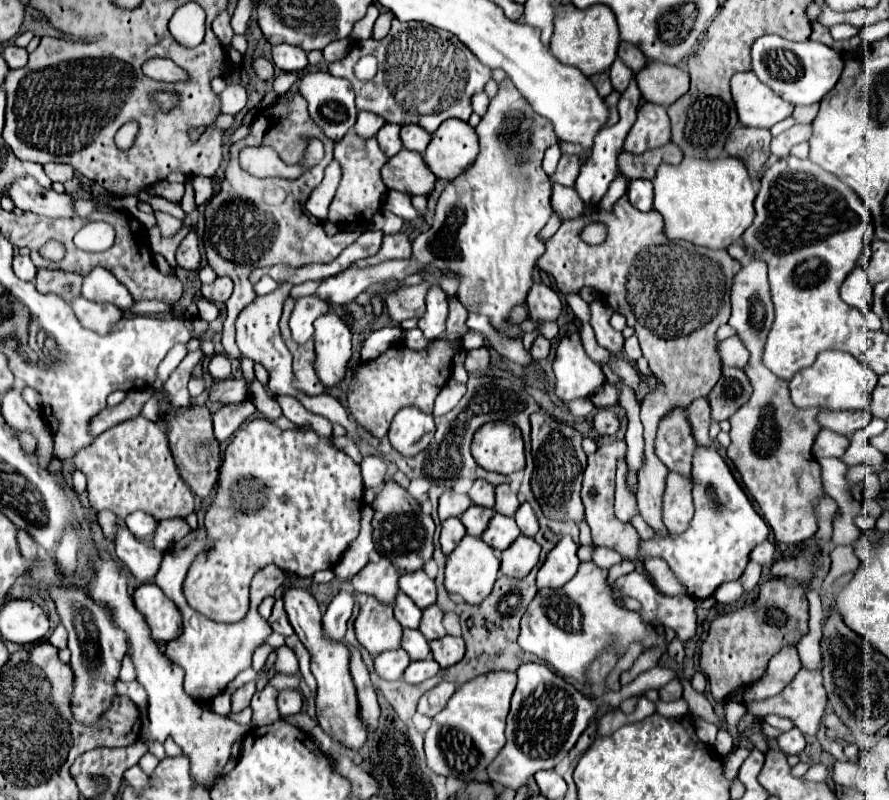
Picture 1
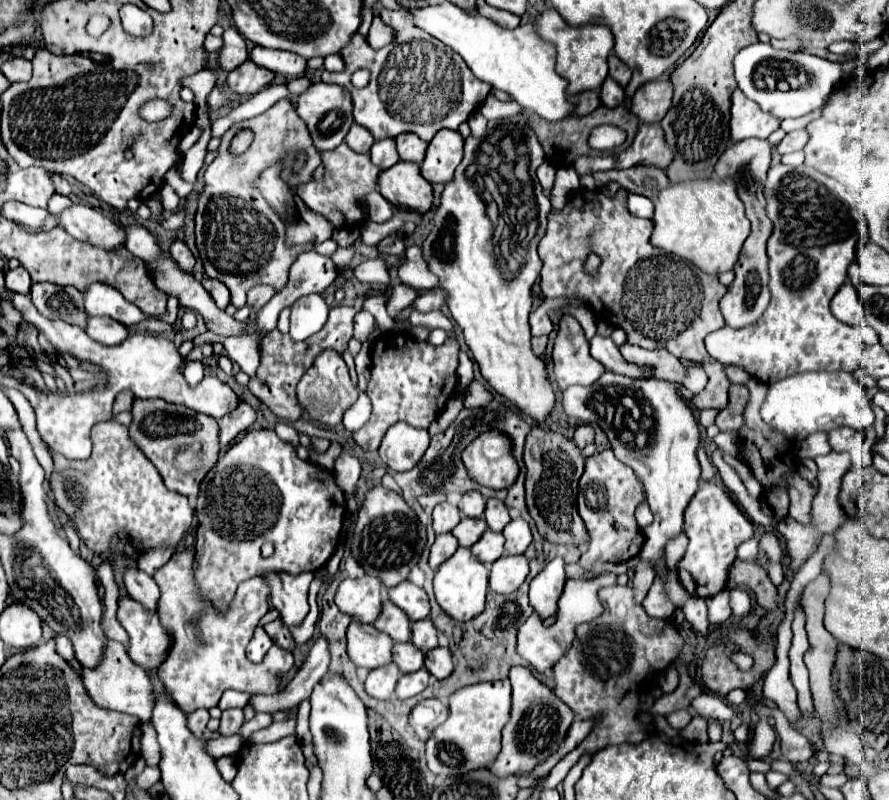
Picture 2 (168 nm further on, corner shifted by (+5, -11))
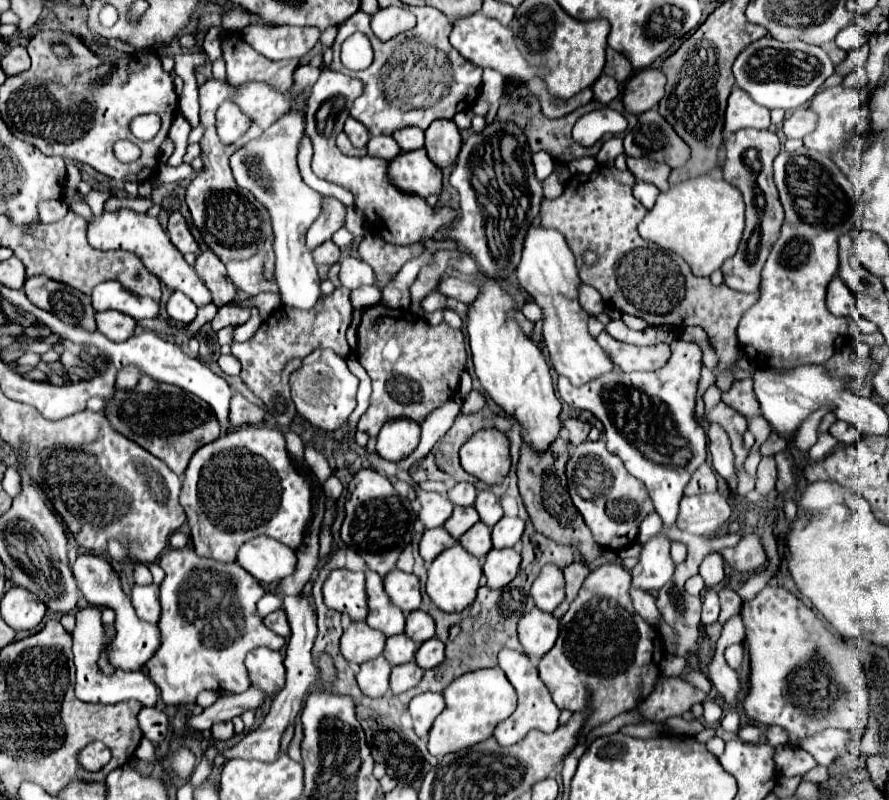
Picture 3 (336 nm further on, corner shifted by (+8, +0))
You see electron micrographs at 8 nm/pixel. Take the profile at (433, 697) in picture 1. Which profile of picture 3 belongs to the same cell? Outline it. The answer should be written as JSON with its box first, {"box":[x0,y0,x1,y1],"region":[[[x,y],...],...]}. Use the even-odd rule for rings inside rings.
{"box":[410,693,444,737],"region":[[[420,693],[410,701],[410,715],[414,721],[414,729],[420,737],[426,737],[434,719],[444,709],[444,697],[440,693]]]}

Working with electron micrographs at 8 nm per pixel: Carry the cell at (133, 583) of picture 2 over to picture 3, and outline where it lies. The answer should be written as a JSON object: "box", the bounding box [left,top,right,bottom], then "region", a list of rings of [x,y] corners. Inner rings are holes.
{"box":[132,585,160,623],"region":[[[134,585],[132,587],[132,605],[136,615],[148,623],[158,623],[160,619],[160,601],[158,601],[158,585]]]}

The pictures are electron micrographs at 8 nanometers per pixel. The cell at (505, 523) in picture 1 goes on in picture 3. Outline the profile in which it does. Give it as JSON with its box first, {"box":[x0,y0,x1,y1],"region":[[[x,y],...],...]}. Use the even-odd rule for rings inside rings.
{"box":[460,521,492,559],"region":[[[478,521],[472,529],[468,529],[468,531],[460,537],[460,545],[462,545],[468,553],[472,553],[472,555],[484,559],[484,557],[488,555],[488,551],[492,549],[490,533],[492,533],[492,529],[490,529],[488,525],[484,525],[482,521]]]}

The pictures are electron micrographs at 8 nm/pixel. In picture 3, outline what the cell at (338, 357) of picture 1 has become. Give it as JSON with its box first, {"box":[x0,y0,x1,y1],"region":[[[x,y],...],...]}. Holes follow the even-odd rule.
{"box":[290,349,358,431],"region":[[[316,349],[308,357],[304,357],[302,367],[296,369],[290,377],[290,387],[296,411],[324,431],[342,427],[348,415],[356,409],[358,379],[350,373],[346,359],[336,355],[332,349]]]}

